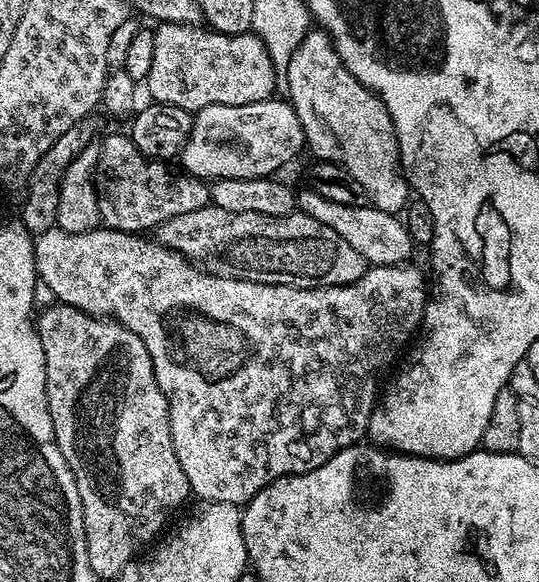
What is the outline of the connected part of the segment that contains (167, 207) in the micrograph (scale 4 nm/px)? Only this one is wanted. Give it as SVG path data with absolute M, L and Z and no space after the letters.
M127 134L109 136L99 144L101 153L95 173L97 185L97 201L101 224L120 232L144 233L156 229L158 224L167 222L167 218L175 218L175 214L191 214L191 210L199 210L210 203L209 184L198 176L191 176L184 170L172 172L170 165L163 160L150 160L135 146L135 142Z

